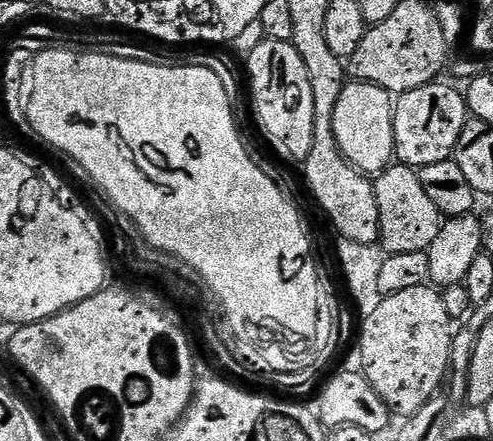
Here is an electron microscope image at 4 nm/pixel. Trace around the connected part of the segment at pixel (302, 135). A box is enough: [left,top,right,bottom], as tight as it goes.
[249,40,315,165]

